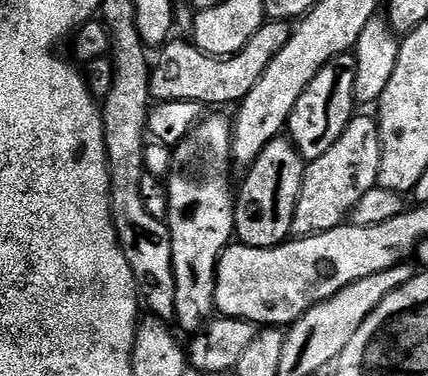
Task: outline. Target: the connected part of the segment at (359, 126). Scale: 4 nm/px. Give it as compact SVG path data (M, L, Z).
M355 116L347 124L343 136L323 152L323 156L312 159L305 167L305 179L299 192L299 200L293 217L293 234L322 234L342 225L352 215L355 204L377 185L381 163L381 137L376 117Z

